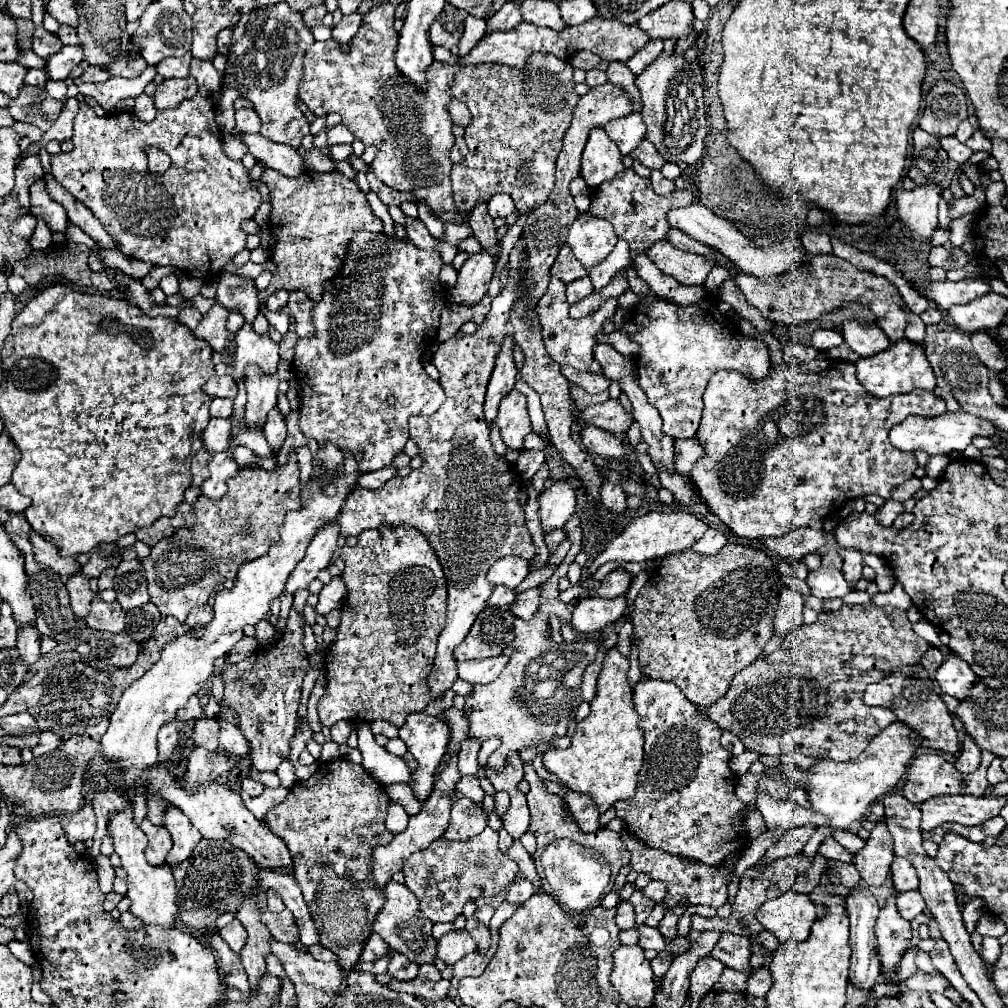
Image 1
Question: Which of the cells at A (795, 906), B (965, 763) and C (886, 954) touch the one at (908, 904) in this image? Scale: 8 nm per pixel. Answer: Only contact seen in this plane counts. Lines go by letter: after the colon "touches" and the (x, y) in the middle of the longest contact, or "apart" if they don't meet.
A: apart
B: apart
C: touches (898, 911)

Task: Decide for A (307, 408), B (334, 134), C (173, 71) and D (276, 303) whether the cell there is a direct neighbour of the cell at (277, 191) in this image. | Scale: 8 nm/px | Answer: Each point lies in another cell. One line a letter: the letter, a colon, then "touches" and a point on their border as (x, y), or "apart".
A: touches (344, 259)
B: apart
C: apart
D: touches (273, 293)

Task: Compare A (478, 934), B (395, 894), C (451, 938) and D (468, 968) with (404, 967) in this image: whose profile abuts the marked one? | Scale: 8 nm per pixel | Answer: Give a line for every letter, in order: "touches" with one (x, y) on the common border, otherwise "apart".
A: apart
B: touches (406, 957)
C: apart
D: apart

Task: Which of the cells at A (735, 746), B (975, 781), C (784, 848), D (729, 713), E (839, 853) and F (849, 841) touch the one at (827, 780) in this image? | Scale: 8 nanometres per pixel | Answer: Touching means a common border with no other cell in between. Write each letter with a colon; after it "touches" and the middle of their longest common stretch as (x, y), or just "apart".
A: apart
B: touches (907, 768)
C: touches (809, 838)
D: touches (861, 752)
E: touches (821, 842)
F: touches (835, 829)

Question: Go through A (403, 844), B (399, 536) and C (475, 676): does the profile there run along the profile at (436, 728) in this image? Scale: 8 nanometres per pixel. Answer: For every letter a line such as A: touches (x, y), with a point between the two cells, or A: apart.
A: touches (430, 793)
B: touches (408, 715)
C: apart

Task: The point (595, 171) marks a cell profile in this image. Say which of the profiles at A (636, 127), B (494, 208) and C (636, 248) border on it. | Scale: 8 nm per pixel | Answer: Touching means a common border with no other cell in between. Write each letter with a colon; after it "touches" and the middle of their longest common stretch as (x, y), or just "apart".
A: touches (612, 140)
B: apart
C: touches (609, 179)

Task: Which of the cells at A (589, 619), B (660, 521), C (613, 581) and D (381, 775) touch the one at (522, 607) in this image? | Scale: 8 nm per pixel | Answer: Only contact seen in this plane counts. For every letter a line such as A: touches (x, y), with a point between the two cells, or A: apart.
A: apart
B: apart
C: apart
D: apart

